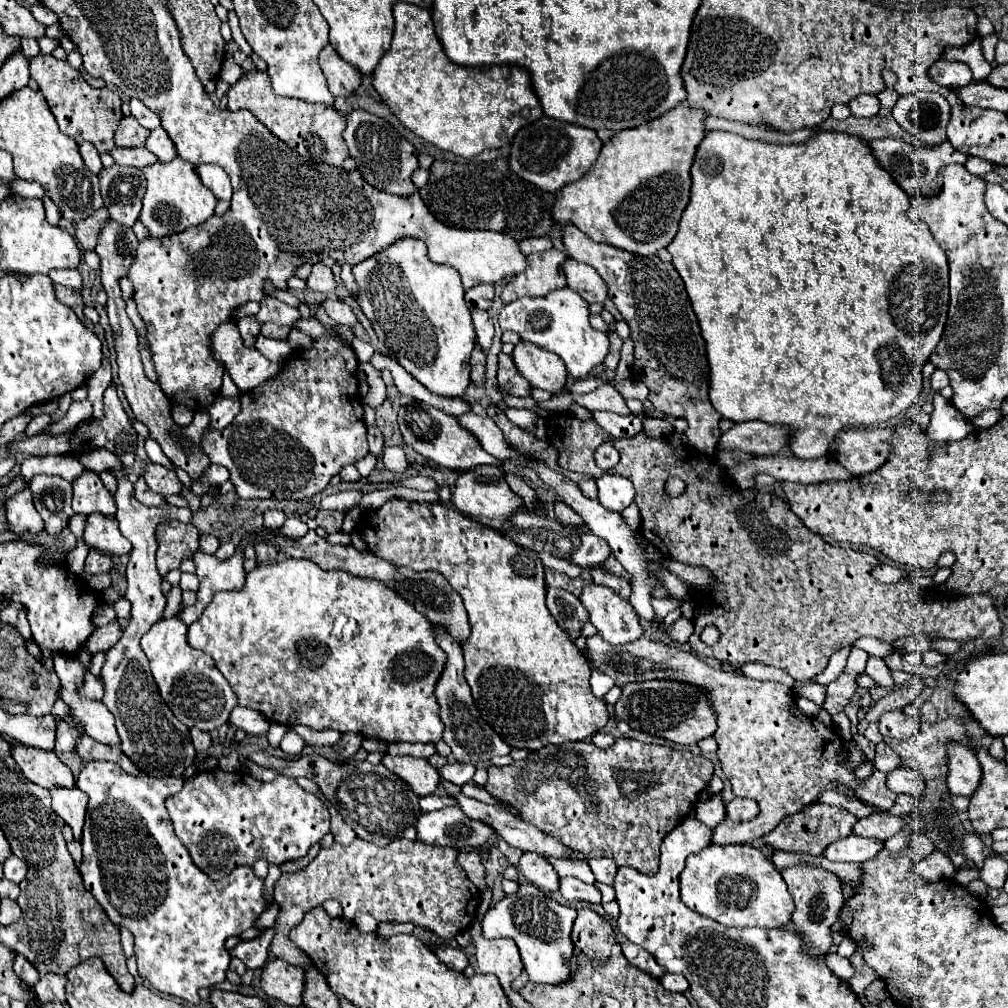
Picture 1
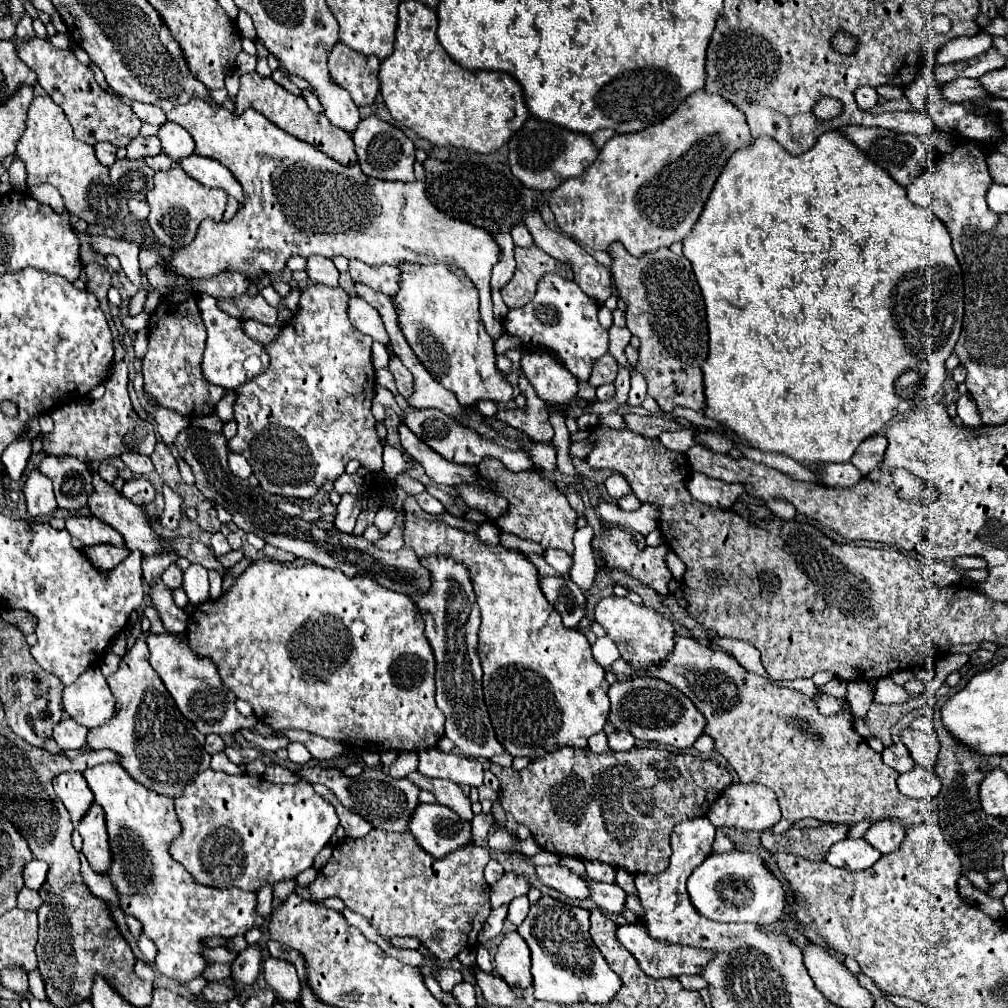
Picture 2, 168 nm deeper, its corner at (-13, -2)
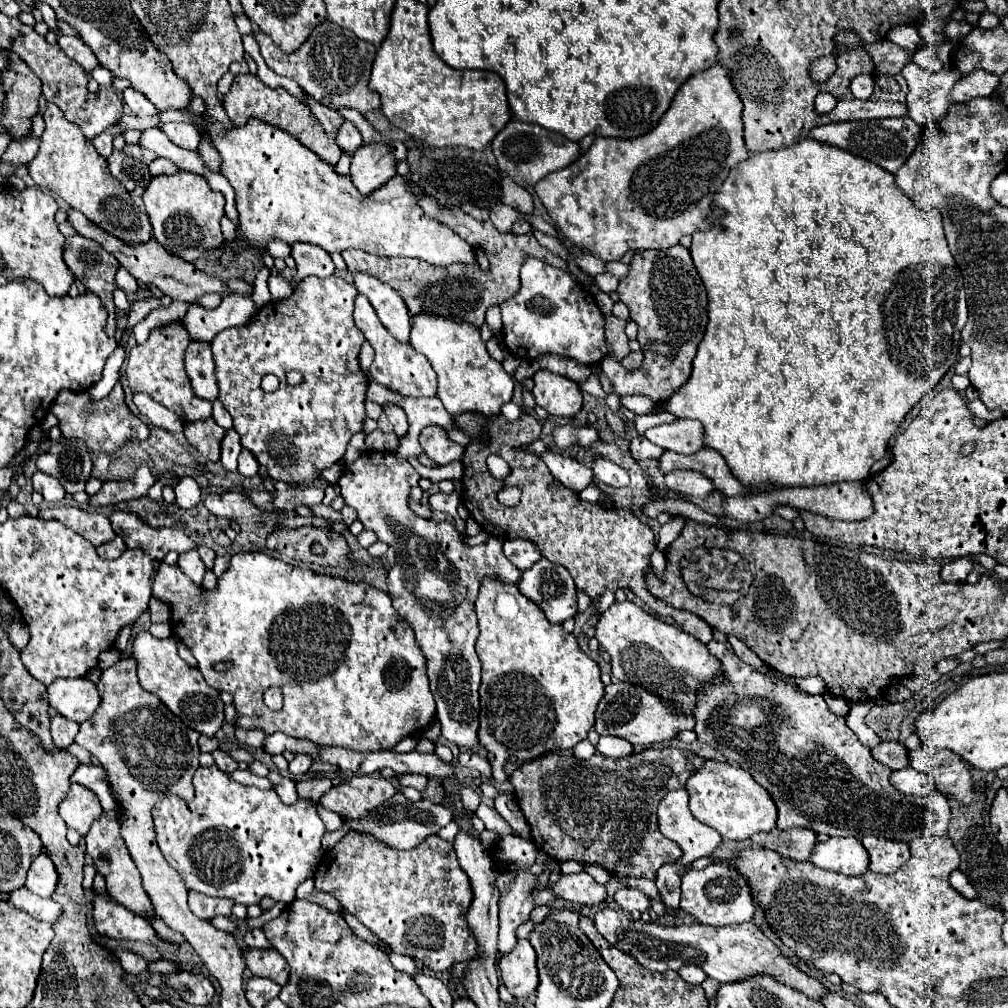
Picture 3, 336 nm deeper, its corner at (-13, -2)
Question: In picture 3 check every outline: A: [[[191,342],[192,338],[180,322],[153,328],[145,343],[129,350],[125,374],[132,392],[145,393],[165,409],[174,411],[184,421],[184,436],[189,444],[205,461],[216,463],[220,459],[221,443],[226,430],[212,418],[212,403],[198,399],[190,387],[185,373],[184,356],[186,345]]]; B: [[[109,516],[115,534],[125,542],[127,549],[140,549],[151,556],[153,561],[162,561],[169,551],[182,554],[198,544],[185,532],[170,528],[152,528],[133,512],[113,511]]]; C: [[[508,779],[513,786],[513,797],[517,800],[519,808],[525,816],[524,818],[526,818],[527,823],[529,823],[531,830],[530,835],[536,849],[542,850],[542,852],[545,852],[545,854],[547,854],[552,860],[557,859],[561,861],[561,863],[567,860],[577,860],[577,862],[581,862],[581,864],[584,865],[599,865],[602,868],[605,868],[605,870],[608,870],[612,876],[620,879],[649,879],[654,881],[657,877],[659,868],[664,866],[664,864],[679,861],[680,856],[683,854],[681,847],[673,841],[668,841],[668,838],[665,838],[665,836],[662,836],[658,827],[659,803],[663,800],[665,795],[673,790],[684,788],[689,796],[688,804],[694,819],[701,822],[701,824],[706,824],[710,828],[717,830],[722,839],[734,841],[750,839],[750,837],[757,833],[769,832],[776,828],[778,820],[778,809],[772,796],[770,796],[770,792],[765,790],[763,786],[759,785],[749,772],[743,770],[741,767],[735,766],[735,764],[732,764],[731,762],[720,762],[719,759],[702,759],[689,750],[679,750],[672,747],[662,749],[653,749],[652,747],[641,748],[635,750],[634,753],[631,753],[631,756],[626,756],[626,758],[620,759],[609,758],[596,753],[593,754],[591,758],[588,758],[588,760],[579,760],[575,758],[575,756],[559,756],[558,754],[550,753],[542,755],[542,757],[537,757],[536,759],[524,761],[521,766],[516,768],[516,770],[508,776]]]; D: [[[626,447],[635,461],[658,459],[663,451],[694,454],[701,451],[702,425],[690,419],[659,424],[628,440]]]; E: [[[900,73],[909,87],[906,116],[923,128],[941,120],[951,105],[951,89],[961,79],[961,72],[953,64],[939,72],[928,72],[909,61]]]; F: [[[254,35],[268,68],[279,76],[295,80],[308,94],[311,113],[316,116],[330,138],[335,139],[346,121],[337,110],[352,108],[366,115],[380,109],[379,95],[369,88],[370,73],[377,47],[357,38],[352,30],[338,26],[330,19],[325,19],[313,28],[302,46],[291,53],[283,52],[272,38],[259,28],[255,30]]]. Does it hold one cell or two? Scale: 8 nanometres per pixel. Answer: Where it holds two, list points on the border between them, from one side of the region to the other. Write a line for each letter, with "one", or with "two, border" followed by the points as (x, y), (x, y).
A: two, border (211, 417), (197, 419), (184, 423)
B: one
C: two, border (704, 759), (703, 763), (686, 779), (684, 787)
D: two, border (641, 435), (652, 443), (663, 450)
E: one
F: two, border (308, 97), (312, 97), (316, 101), (336, 110)

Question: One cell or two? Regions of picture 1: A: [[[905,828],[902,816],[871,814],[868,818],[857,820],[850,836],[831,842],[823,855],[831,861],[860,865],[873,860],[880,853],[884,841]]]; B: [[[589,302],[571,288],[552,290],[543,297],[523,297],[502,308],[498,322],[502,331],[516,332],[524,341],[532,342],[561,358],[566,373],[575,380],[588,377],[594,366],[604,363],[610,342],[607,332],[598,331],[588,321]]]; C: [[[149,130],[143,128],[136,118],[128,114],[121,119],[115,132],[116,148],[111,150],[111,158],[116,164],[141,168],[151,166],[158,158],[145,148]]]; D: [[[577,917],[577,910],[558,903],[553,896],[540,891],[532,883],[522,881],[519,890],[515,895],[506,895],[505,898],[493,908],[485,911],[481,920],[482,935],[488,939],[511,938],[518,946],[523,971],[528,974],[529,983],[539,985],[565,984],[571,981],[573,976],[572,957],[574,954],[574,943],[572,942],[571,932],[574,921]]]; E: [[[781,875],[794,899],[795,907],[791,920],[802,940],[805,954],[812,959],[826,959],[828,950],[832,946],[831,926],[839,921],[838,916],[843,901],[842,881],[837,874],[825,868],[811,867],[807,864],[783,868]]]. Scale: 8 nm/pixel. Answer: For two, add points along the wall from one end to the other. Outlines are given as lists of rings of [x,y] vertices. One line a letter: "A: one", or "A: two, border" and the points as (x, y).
A: two, border (852, 834), (879, 839), (883, 842)
B: one
C: two, border (116, 147), (130, 147), (144, 147)
D: one
E: one

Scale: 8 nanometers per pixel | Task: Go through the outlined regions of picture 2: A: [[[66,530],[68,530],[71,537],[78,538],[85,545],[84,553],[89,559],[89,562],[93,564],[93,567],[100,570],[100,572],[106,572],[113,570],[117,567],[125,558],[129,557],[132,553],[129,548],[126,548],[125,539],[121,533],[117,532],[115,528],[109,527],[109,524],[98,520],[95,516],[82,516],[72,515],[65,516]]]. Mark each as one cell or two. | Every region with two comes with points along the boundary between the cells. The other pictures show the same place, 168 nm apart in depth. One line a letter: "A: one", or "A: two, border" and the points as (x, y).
A: two, border (123, 545), (98, 543), (85, 547)

